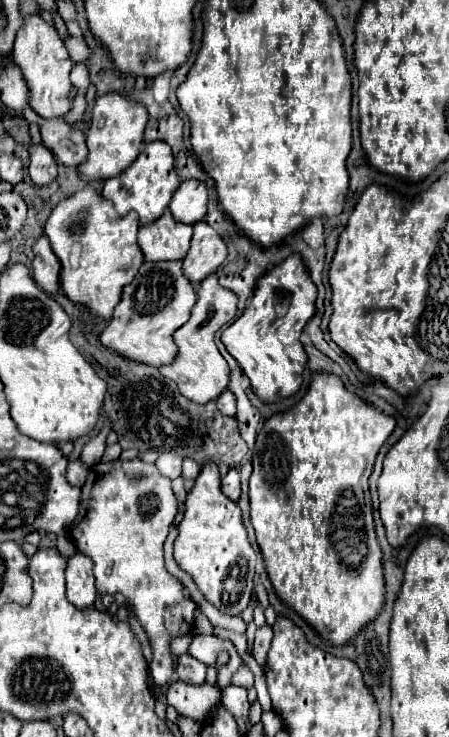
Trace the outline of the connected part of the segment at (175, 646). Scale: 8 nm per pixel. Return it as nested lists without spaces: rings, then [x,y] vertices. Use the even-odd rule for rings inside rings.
[[[190,634],[174,638],[171,642],[171,653],[176,656],[187,653],[192,640],[193,637]]]

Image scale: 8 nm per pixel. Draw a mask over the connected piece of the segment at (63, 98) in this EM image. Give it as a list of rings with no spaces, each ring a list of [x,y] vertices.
[[[39,14],[23,16],[23,20],[25,24],[15,38],[15,62],[23,70],[29,88],[29,104],[45,120],[65,116],[71,110],[71,88],[73,88],[69,80],[73,62],[69,58],[65,42],[59,38],[57,30],[51,24],[47,24]]]

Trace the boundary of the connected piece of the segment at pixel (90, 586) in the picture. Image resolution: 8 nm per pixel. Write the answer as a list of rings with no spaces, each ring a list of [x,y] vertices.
[[[75,552],[75,556],[67,564],[67,598],[79,610],[95,606],[97,590],[95,590],[93,564],[91,560],[87,560],[87,556],[79,552]]]

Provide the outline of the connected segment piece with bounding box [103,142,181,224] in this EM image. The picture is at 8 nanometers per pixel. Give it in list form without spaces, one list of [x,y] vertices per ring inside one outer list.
[[[149,142],[143,152],[137,156],[137,160],[127,168],[127,172],[123,172],[117,178],[109,178],[103,184],[103,196],[107,196],[107,200],[113,202],[115,210],[125,216],[127,212],[135,210],[139,216],[141,224],[149,224],[155,222],[163,210],[167,208],[175,188],[179,188],[179,176],[175,172],[173,166],[173,154],[169,144],[165,142]]]

